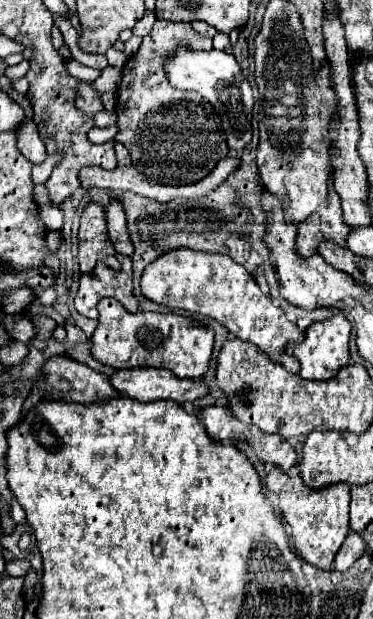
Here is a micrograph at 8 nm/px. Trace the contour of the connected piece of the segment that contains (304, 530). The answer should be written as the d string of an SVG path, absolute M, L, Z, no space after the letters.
M277 467L267 475L267 491L277 495L277 507L283 521L291 527L293 547L303 557L303 561L329 571L333 559L349 533L349 485L337 483L325 489L307 489L301 477L289 477Z

